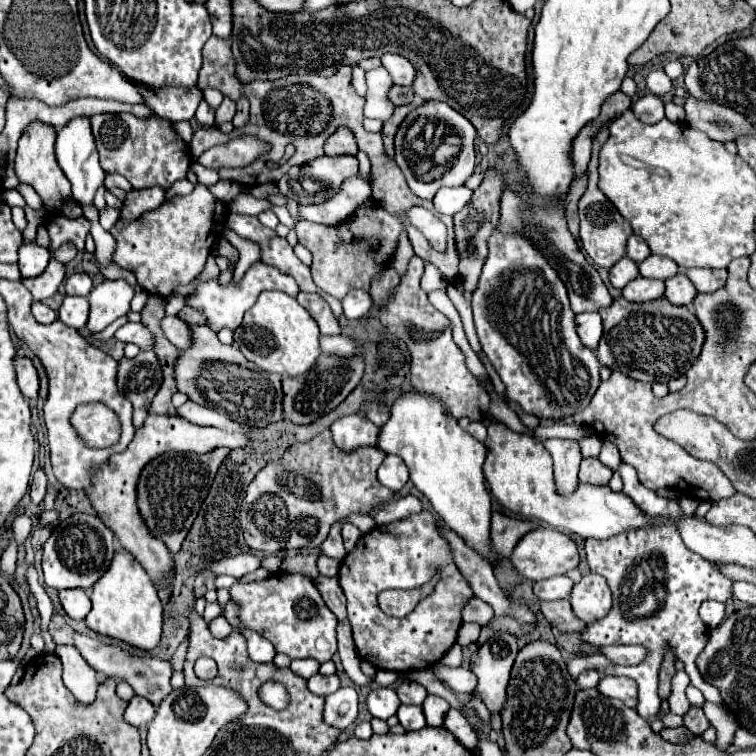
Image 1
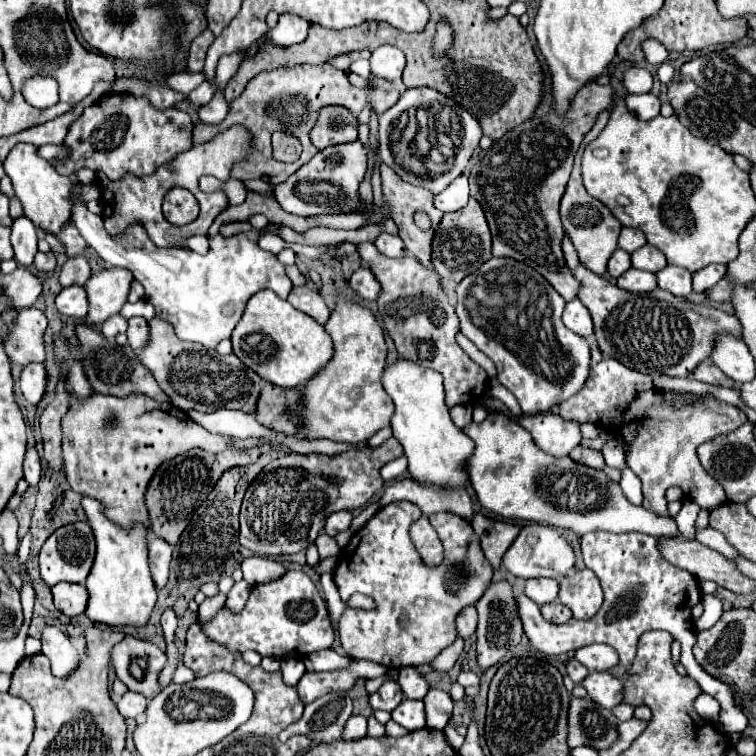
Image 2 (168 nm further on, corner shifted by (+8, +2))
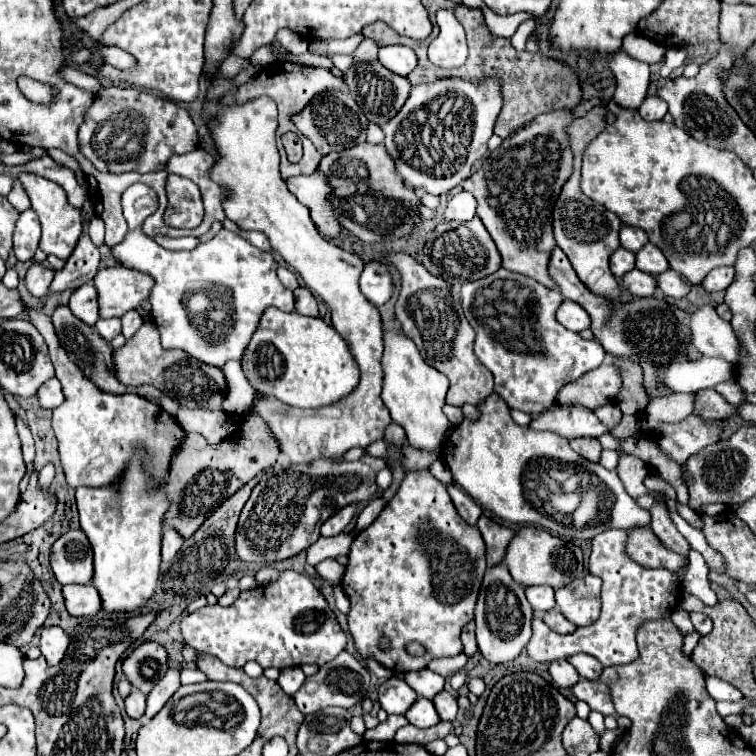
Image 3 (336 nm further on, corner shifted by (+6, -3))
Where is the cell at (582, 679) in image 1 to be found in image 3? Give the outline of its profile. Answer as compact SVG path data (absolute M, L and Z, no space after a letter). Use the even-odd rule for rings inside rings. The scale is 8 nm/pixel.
M566 659L552 661L548 671L550 671L550 675L552 675L552 679L554 679L554 683L556 683L558 687L572 687L574 683L580 681L578 671L576 671Z

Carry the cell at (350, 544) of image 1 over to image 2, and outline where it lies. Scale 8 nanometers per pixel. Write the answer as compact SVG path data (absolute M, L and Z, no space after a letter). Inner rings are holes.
M348 510L334 512L334 514L330 514L328 520L326 520L326 534L328 534L328 536L334 536L336 532L350 528L350 522L352 522L352 512L348 512Z

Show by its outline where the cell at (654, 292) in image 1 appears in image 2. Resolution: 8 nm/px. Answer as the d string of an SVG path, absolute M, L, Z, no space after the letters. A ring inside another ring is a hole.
M628 268L620 278L618 286L628 292L652 292L656 288L656 276L638 268Z

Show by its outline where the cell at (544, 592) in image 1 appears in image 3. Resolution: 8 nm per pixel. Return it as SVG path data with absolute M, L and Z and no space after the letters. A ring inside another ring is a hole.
M534 585L534 587L526 587L526 599L530 601L534 611L546 613L550 609L554 609L556 601L554 601L554 589L546 587L546 585Z

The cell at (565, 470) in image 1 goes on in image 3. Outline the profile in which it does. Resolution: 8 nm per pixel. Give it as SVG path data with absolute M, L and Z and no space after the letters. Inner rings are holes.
M560 407L548 409L536 419L532 419L530 429L550 431L562 435L564 439L578 439L578 437L598 437L608 429L598 421L594 413L584 407Z

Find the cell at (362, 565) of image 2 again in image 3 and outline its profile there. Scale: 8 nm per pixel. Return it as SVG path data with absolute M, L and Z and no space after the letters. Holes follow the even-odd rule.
M408 471L394 499L382 509L376 521L360 531L348 553L346 573L342 577L342 589L350 599L348 631L354 639L354 647L364 661L376 659L396 675L424 669L436 657L452 657L462 651L460 633L462 627L474 619L474 605L480 593L482 577L486 571L484 539L478 527L468 525L452 505L446 485L424 471ZM380 635L390 637L390 653L378 649ZM408 641L420 641L428 651L424 657L410 657L404 647Z

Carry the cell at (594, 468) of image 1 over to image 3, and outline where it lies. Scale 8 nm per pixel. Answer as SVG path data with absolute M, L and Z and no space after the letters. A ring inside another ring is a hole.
M582 437L582 439L574 439L574 441L570 441L570 447L578 453L578 455L582 455L584 459L588 459L588 461L594 461L594 463L598 463L598 459L600 459L600 453L602 453L602 447L600 447L600 443L596 441L596 439L590 439L590 437Z

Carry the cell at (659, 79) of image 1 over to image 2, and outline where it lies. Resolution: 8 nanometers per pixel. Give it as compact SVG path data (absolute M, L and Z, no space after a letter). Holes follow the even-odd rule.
M632 66L624 72L624 88L630 94L646 94L652 88L652 74L644 68Z

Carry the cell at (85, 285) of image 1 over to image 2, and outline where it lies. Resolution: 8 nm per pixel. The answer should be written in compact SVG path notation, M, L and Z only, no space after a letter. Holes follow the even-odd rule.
M72 256L64 262L62 270L60 270L60 284L66 288L66 286L72 286L72 284L78 284L78 286L84 286L86 280L90 278L90 262L86 256Z

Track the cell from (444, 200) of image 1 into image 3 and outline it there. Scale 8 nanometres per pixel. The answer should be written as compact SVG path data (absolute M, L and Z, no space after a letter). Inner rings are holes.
M460 191L450 197L446 209L444 209L444 219L446 221L468 221L476 215L476 199L468 191Z

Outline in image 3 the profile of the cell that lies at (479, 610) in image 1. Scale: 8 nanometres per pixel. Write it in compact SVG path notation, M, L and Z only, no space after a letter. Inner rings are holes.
M470 621L470 623L462 629L462 643L464 643L464 653L466 653L468 657L474 655L474 651L478 649L476 637L474 637L474 621Z

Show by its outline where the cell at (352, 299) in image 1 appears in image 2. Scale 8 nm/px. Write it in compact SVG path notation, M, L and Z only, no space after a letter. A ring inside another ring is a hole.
M360 268L356 270L350 280L348 280L348 286L352 292L356 292L364 302L372 302L380 296L382 288L380 288L380 282L376 280L376 276L372 274L370 268Z

